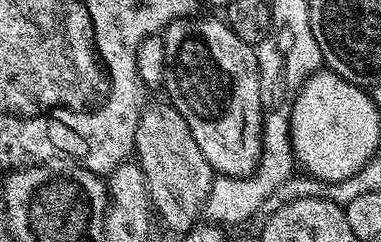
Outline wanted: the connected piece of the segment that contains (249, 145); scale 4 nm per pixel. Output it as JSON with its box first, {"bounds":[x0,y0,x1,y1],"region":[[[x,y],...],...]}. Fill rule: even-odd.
{"bounds":[164,17,262,179],"region":[[[191,17],[189,19],[178,19],[174,23],[167,25],[164,32],[164,57],[166,58],[166,82],[164,84],[165,98],[170,104],[177,109],[180,117],[184,117],[184,121],[188,121],[188,129],[192,129],[192,138],[196,141],[196,145],[200,145],[200,153],[204,153],[204,157],[208,161],[208,165],[219,175],[231,175],[234,179],[245,179],[254,174],[258,169],[258,162],[262,160],[262,106],[260,105],[260,73],[258,72],[258,53],[251,44],[244,42],[233,32],[226,21],[218,19],[198,19],[199,17]]]}

